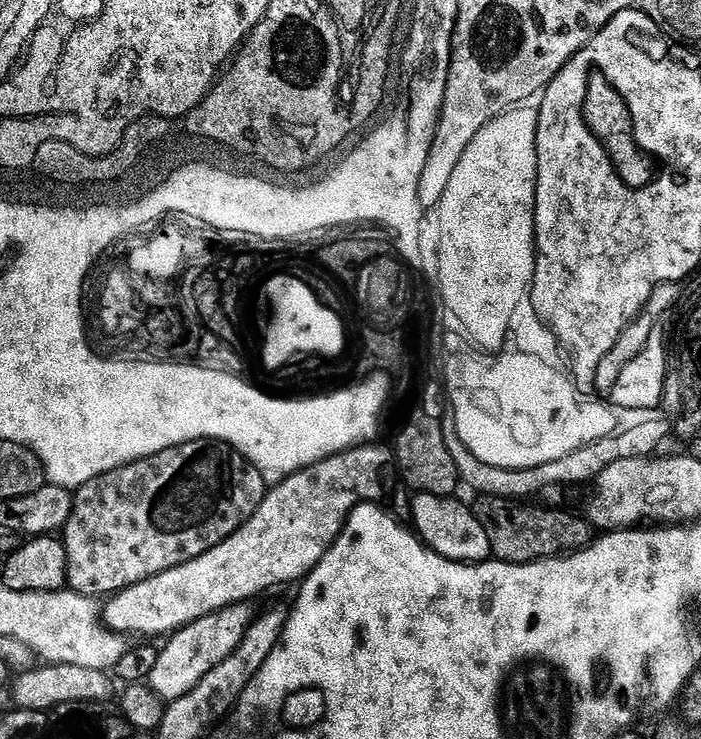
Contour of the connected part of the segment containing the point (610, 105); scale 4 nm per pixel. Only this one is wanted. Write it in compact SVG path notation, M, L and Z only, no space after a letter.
M593 70L587 82L586 97L583 102L583 120L585 126L591 130L591 134L599 140L620 181L633 192L645 191L654 179L653 161L641 150L636 140L633 116L625 100L610 84L606 76L597 70Z

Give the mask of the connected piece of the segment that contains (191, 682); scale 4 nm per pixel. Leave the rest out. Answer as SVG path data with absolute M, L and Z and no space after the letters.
M248 602L231 604L220 612L212 612L171 633L163 641L158 663L147 678L147 683L153 691L164 702L171 702L190 694L190 690L194 690L194 686L202 682L202 678L206 678L206 674L210 674L210 670L221 664L242 642L254 619L252 607Z

